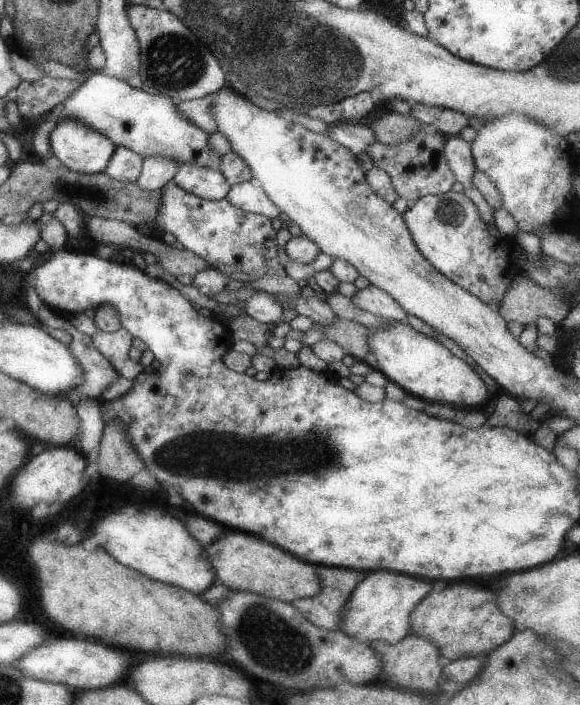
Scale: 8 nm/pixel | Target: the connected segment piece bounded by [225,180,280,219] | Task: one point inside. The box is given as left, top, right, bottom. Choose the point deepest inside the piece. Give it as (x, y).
(248, 196)

